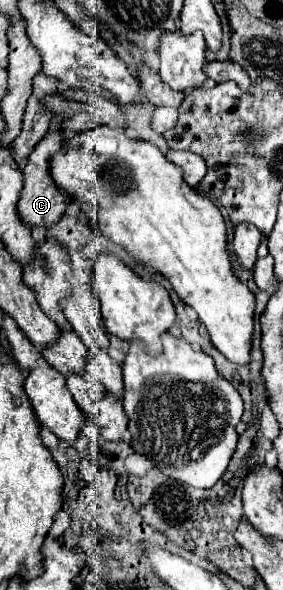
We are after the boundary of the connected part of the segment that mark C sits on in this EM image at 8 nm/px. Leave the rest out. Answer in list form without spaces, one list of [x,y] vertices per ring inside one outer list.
[[[58,134],[54,136],[44,136],[44,140],[32,150],[32,154],[28,156],[28,162],[22,170],[24,174],[24,188],[20,192],[20,202],[18,202],[18,216],[20,220],[30,226],[30,228],[52,228],[54,224],[58,224],[62,220],[62,214],[68,206],[68,198],[56,190],[56,186],[52,184],[50,180],[50,174],[48,174],[48,158],[60,148],[62,144],[62,138]]]

